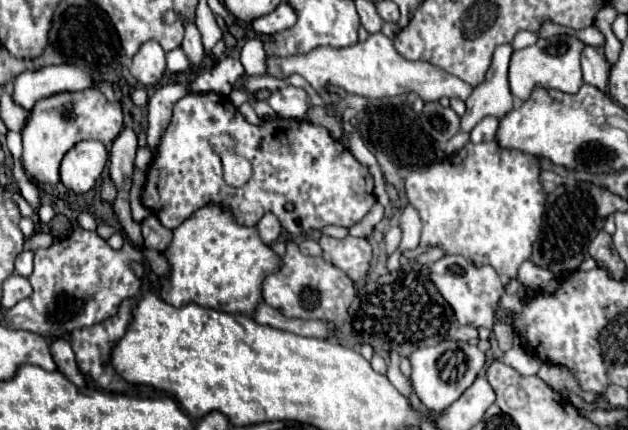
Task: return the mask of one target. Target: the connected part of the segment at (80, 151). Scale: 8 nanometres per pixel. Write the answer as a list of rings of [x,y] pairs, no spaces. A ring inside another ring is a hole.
[[[97,140],[75,144],[61,160],[61,182],[75,194],[89,192],[99,180],[107,162],[107,150]]]

